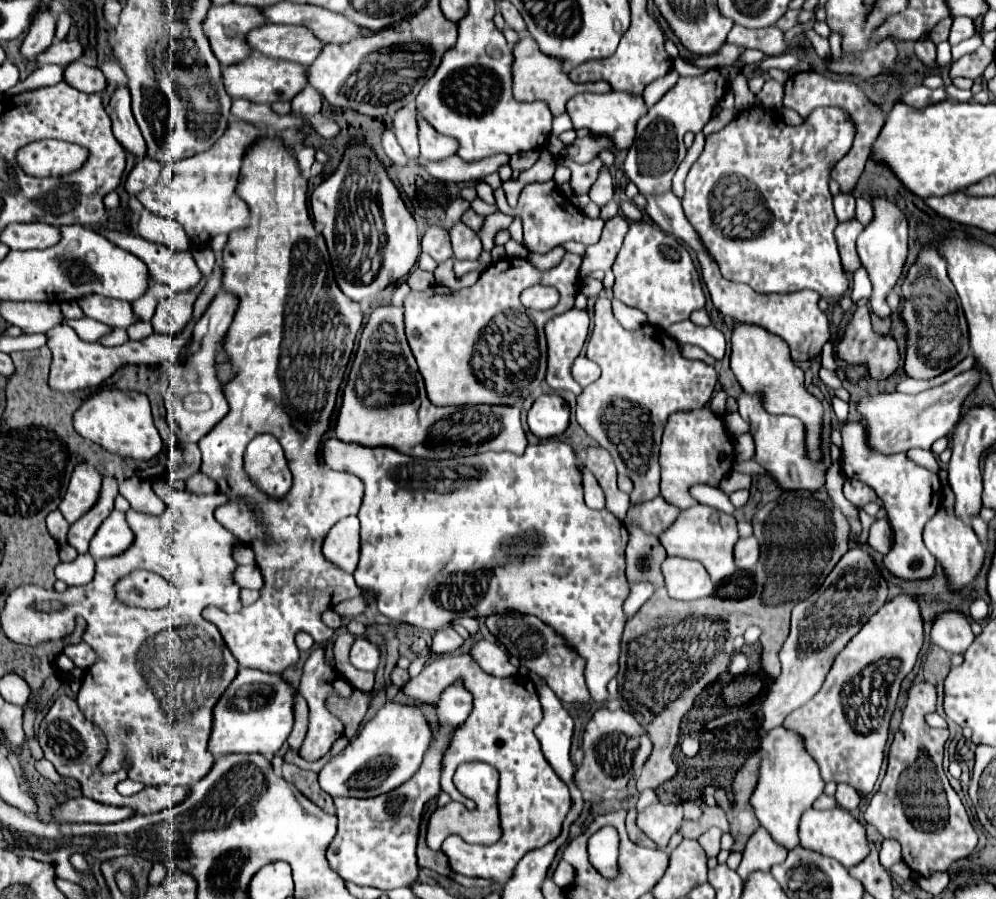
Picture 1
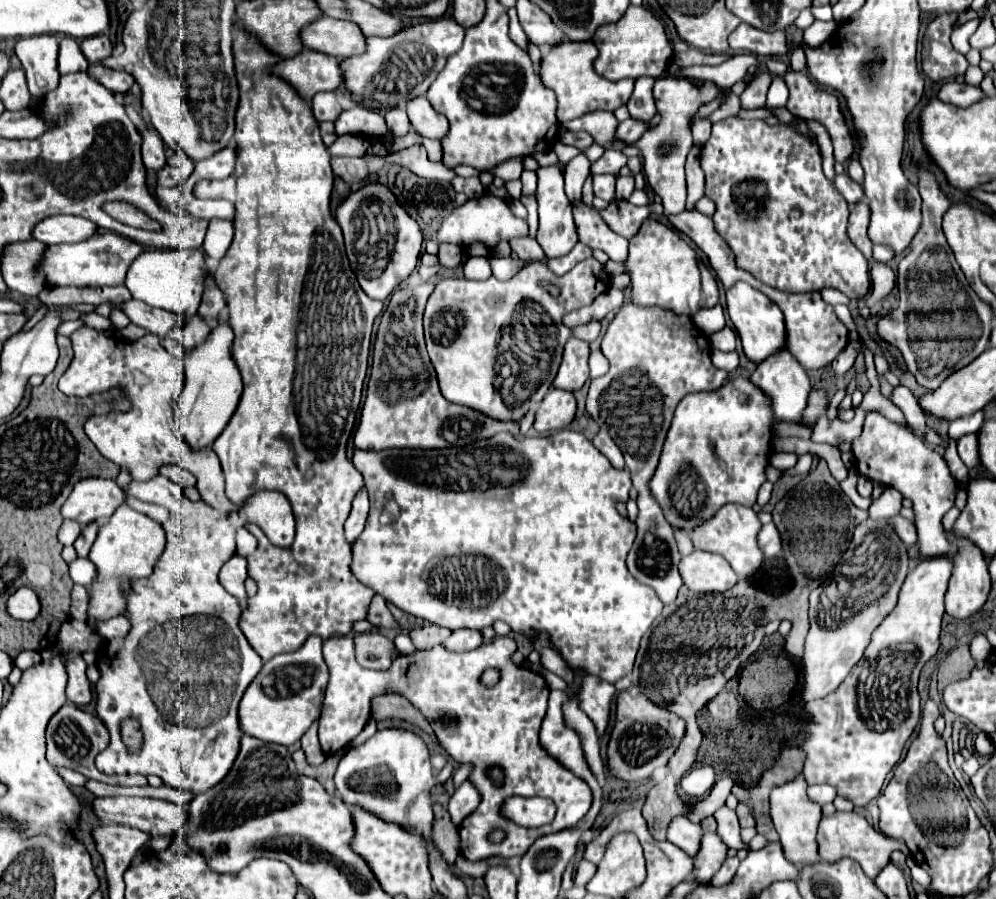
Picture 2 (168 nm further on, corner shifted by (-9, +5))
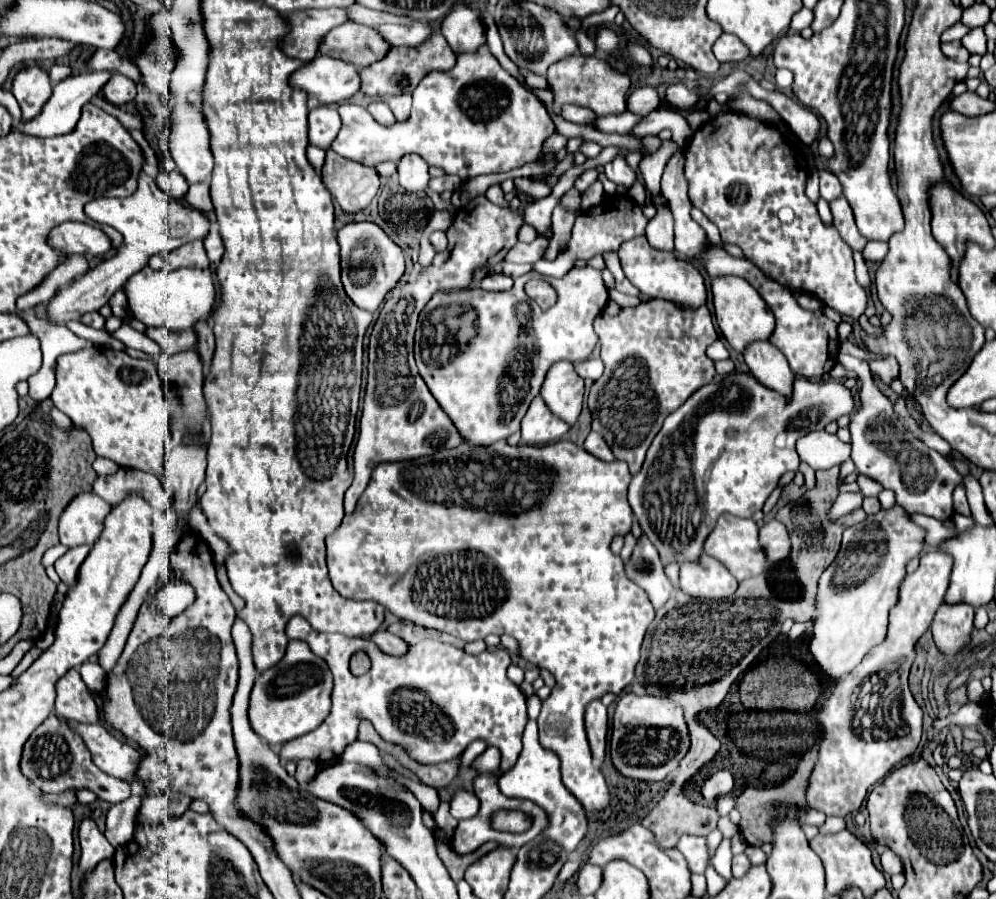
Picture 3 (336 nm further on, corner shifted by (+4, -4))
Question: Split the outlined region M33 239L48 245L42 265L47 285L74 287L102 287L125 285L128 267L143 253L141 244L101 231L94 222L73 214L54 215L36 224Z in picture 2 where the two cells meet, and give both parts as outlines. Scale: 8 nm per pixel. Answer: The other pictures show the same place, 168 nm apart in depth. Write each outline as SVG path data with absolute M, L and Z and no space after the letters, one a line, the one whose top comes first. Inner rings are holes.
M73 214L54 215L36 224L33 239L49 246L83 242L100 231L98 225L87 218Z
M100 230L83 242L49 246L45 252L42 271L47 285L51 286L121 286L125 285L128 267L143 251L144 248L141 244L137 244L125 236Z

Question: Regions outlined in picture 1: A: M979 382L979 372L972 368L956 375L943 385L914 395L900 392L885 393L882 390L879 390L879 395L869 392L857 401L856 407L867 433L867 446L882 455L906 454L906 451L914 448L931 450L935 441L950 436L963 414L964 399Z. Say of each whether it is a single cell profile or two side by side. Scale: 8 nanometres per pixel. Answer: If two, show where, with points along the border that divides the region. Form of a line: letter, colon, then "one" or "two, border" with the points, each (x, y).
A: one

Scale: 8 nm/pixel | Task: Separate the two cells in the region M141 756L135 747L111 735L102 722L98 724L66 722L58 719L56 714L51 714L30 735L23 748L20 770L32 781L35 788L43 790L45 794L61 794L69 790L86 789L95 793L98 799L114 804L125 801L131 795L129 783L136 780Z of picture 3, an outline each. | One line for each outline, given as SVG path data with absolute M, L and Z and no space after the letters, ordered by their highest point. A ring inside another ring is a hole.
M51 714L30 735L23 748L20 770L32 781L33 786L45 794L61 794L69 790L86 789L97 795L98 799L110 803L120 803L131 795L128 781L116 779L95 766L89 748L74 727L66 720Z
M68 721L68 725L74 727L76 733L83 738L95 766L116 779L123 779L128 783L136 780L136 772L142 755L135 747L111 735L102 722L80 724Z

